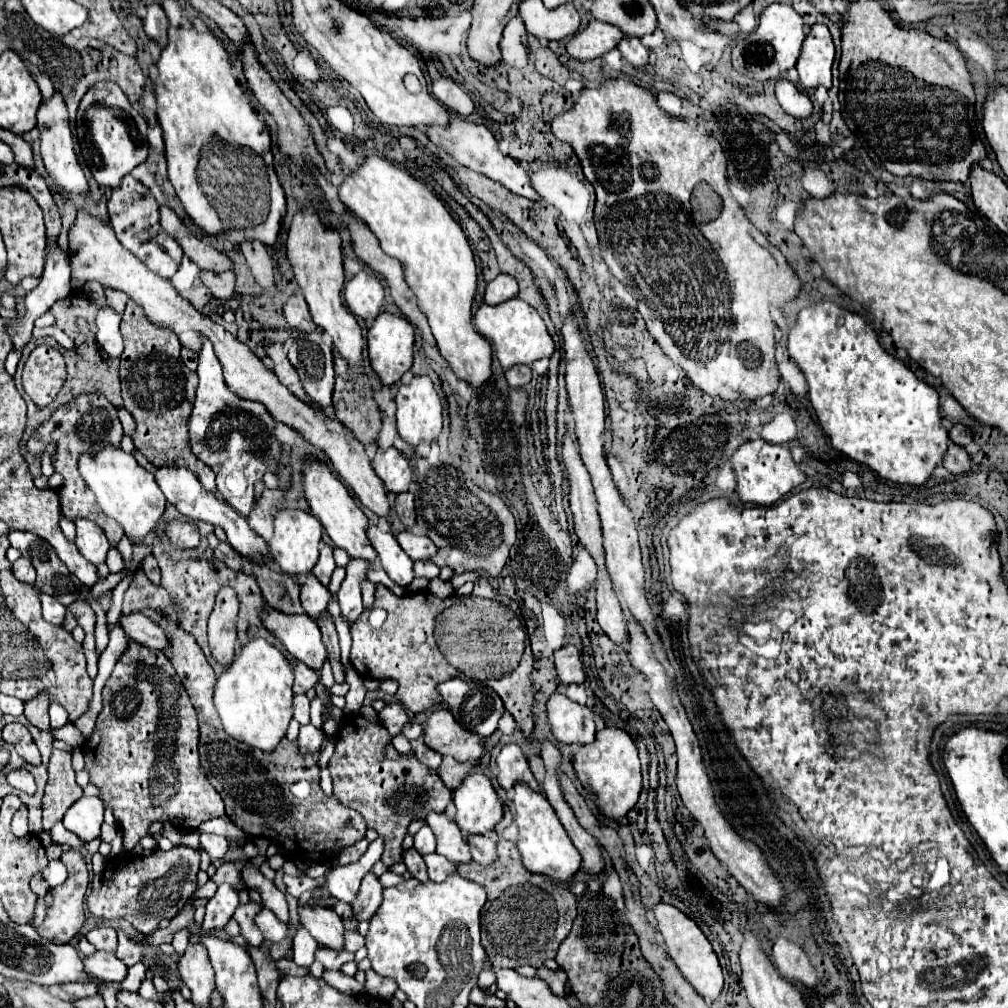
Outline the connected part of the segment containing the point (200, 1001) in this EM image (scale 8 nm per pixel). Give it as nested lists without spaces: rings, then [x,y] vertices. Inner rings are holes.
[[[202,942],[188,944],[178,962],[182,982],[192,990],[192,1002],[198,1006],[210,1006],[210,994],[214,990],[214,968],[206,956]]]

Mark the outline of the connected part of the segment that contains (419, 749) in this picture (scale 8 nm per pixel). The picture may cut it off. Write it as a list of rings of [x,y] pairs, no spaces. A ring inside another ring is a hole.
[[[422,738],[410,740],[410,744],[412,744],[412,750],[414,750],[416,758],[418,758],[422,764],[426,764],[426,766],[432,768],[432,770],[438,770],[438,764],[440,764],[440,760],[442,760],[442,756],[440,756],[438,752],[430,750],[430,748],[424,744]]]

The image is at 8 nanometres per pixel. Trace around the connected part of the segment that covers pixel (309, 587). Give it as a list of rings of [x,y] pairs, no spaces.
[[[306,574],[304,576],[304,586],[302,586],[302,594],[300,594],[300,600],[302,600],[302,608],[304,612],[310,616],[310,618],[318,618],[328,602],[332,600],[332,594],[328,592],[326,586],[322,586],[312,574]]]

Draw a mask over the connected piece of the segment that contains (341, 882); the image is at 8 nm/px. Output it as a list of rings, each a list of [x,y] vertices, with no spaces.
[[[376,838],[358,862],[334,868],[320,888],[326,888],[332,898],[344,900],[350,904],[356,898],[360,879],[370,871],[372,865],[380,858],[380,854],[382,854],[382,840]]]

